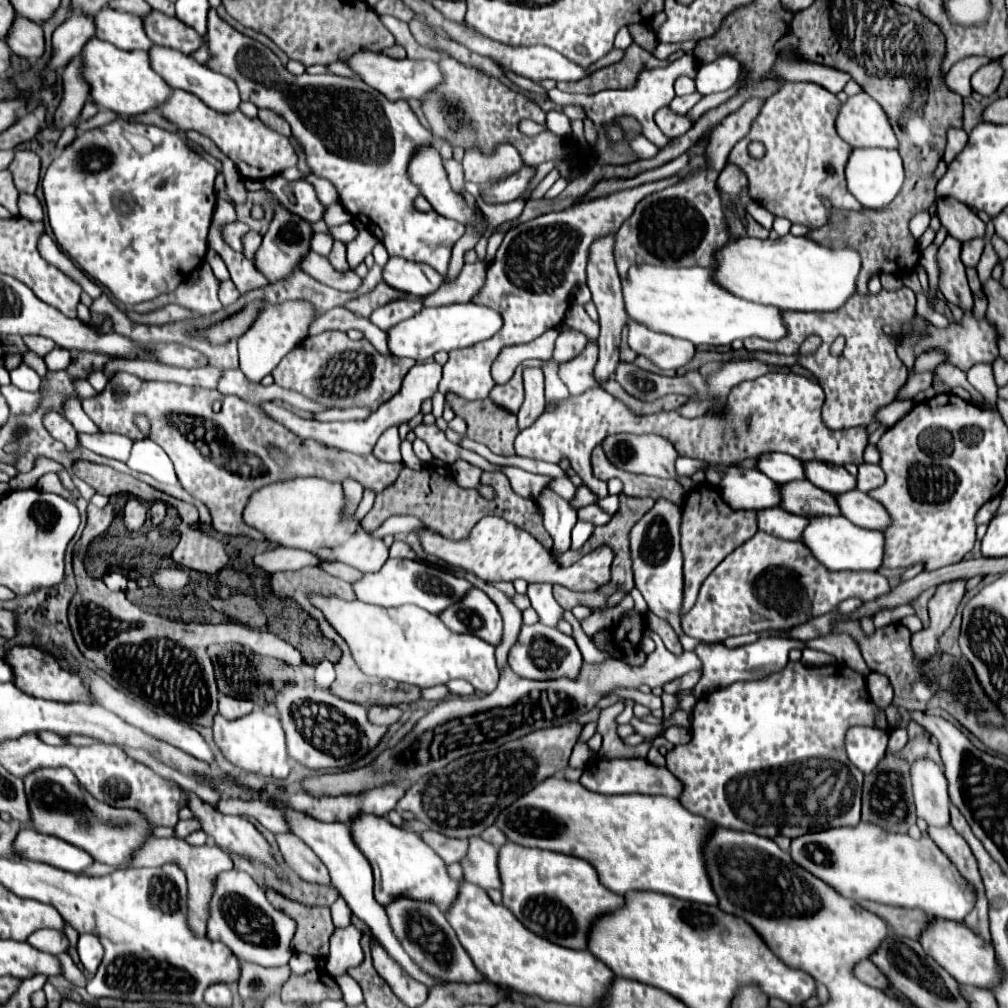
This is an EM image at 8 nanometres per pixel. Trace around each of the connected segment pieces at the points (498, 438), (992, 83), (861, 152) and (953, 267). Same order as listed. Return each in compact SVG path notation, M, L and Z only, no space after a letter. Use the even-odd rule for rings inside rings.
M447 395L447 405L455 411L455 415L467 421L467 437L487 445L497 455L517 455L513 451L515 437L519 435L517 417L503 407L497 407L491 399L483 401L467 401L457 399L457 395Z
M991 61L989 65L983 65L973 77L971 77L971 87L983 97L989 97L997 91L999 83L1003 79L1003 69L997 65L997 61Z
M853 149L847 163L847 189L857 197L857 201L871 211L881 211L893 203L895 195L901 191L905 181L905 169L897 151L891 149Z
M951 235L939 247L939 267L941 267L941 293L953 305L959 305L963 311L973 307L973 295L967 285L965 265L961 263L961 243Z

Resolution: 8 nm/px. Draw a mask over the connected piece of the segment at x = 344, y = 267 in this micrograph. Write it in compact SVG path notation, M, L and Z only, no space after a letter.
M341 241L333 243L333 249L329 253L329 263L337 271L349 271L349 265L347 265L347 259L345 259L345 243L341 243Z

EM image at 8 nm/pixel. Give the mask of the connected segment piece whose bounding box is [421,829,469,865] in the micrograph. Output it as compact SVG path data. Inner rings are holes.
M423 831L423 841L447 863L457 863L461 861L465 855L467 855L467 839L453 839L453 837L447 837L447 835L441 835L439 831Z

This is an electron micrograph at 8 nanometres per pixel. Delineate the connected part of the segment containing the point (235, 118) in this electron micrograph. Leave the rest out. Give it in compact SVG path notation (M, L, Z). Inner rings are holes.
M175 89L173 95L169 97L169 103L161 105L161 111L171 123L175 123L179 127L181 133L187 129L195 129L195 131L207 135L209 139L213 139L213 143L237 165L241 177L245 177L245 179L265 181L269 177L281 175L289 167L297 167L297 163L299 163L299 157L287 135L277 133L275 129L267 127L259 117L249 119L241 109L237 109L233 113L217 113L217 111L209 109L193 93Z

